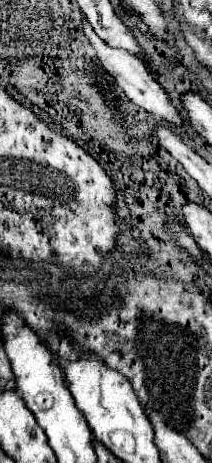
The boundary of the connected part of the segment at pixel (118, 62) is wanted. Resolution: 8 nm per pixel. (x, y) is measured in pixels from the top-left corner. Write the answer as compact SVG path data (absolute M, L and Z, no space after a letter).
M83 18L83 32L85 32L85 36L89 38L91 46L95 48L101 68L113 76L115 84L123 88L123 92L127 94L127 98L129 98L133 104L137 104L137 106L141 106L143 110L147 110L155 120L161 120L161 122L167 122L167 124L175 124L175 126L179 126L179 124L183 122L181 116L179 116L179 112L171 106L171 102L169 102L165 90L155 82L155 78L149 74L145 62L141 62L141 58L137 58L135 54L131 54L131 52L127 52L127 50L111 48L105 40L101 40L101 38L95 34L95 30L93 30L93 26L87 22L87 18Z

